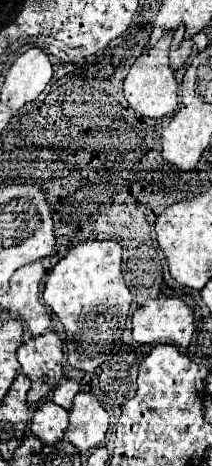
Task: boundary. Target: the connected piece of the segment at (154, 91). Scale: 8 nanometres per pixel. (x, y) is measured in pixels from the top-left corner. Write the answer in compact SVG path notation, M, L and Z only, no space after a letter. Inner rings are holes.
M166 32L154 46L146 48L136 62L132 64L126 80L124 80L123 92L126 100L140 112L140 116L152 116L152 120L160 120L160 116L170 116L178 106L178 82L174 78L174 70L168 64L168 48L172 44L174 34Z

